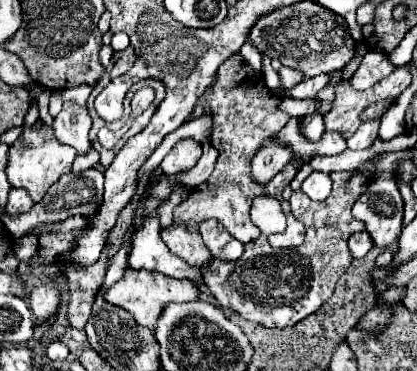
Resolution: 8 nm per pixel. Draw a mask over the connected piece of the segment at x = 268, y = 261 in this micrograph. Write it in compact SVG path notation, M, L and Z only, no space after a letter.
M332 172L332 194L322 200L322 202L314 202L310 200L302 190L292 192L292 214L304 222L306 226L306 240L302 246L298 248L270 248L268 240L262 240L262 236L250 244L246 244L244 254L234 260L234 262L224 262L220 258L212 258L210 266L206 266L206 270L200 270L208 290L212 292L212 296L218 300L218 304L222 308L230 308L234 312L238 312L242 318L252 320L256 324L264 324L268 328L286 328L286 326L294 326L300 320L304 320L308 314L316 312L334 292L336 280L348 270L350 262L352 262L352 254L348 252L348 236L354 232L364 230L364 222L358 222L356 218L352 218L352 206L358 200L358 196L366 190L368 180L358 172Z

